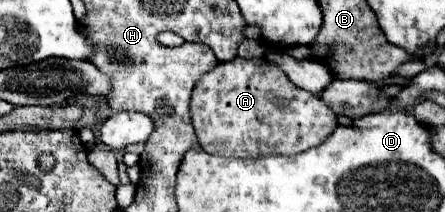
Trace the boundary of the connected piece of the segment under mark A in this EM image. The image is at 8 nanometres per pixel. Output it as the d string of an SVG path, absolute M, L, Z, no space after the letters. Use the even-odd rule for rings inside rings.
M239 56L231 62L219 62L215 68L211 68L211 72L205 72L197 80L191 94L190 115L203 150L207 150L209 154L235 158L259 158L269 154L293 156L319 146L337 126L335 112L329 110L329 106L321 98L309 96L295 84L291 84L277 64L265 58L245 60Z

